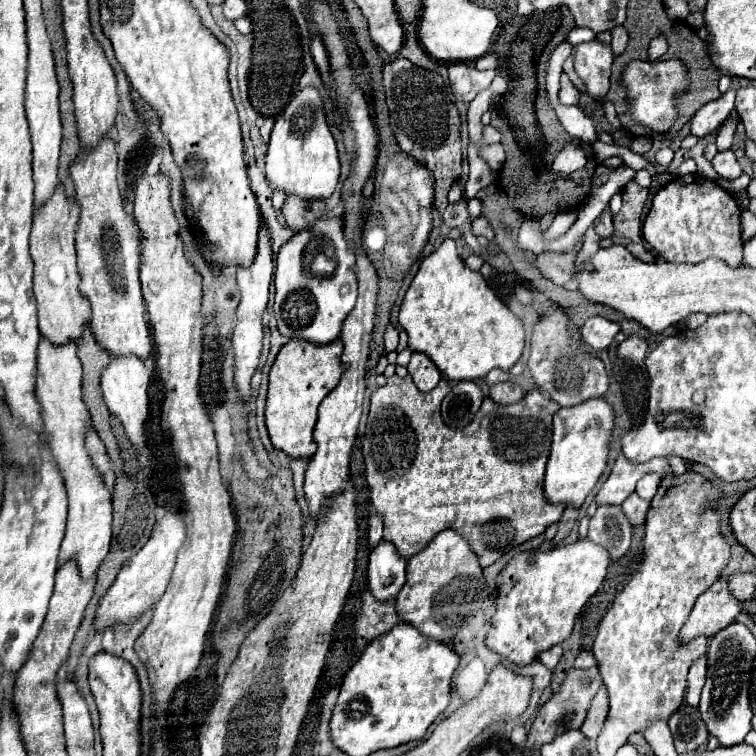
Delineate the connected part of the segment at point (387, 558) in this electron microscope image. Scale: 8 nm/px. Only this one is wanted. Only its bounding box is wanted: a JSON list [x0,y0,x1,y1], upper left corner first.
[368,540,406,602]

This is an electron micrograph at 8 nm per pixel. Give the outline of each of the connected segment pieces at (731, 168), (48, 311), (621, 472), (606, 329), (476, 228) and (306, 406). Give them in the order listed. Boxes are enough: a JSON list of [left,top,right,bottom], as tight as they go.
[[712,150,742,180],[30,186,90,344],[596,454,670,504],[582,316,620,350],[472,216,494,240],[266,340,340,458]]

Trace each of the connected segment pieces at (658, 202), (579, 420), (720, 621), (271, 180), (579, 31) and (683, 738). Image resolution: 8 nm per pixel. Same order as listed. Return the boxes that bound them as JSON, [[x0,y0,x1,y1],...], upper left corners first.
[[642,174,742,266],[544,400,614,508],[680,578,740,640],[264,90,340,200],[568,28,596,44],[668,704,710,754]]

